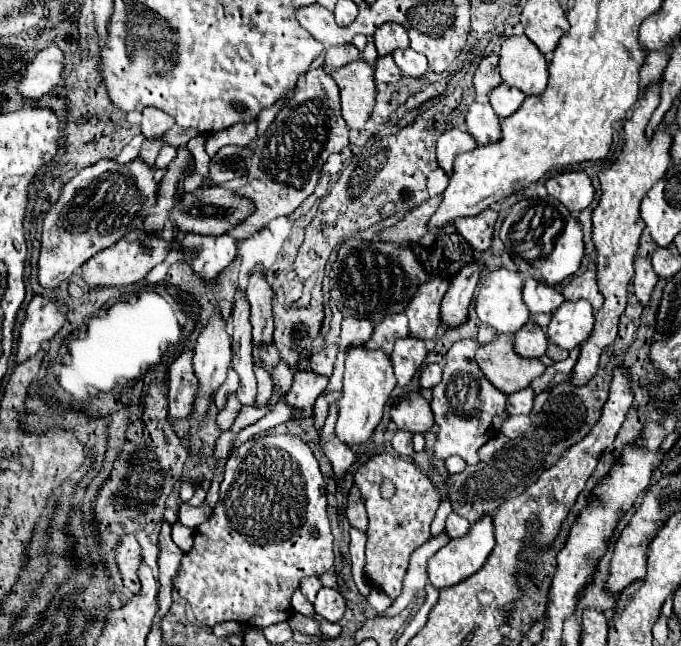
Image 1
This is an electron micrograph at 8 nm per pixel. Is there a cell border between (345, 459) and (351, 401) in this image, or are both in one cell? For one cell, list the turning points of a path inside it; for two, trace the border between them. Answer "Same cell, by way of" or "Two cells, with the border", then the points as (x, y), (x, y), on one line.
Two cells, with the border (337, 404), (338, 417), (335, 425), (335, 433), (337, 434), (339, 441), (342, 441), (345, 445), (348, 445), (351, 449), (355, 450)

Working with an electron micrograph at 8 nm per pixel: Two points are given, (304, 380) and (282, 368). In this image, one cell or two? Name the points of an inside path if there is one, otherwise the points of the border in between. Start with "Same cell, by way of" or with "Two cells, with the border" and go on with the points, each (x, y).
Two cells, with the border (279, 395), (289, 392), (289, 389), (292, 385), (293, 375), (296, 373), (297, 368)

